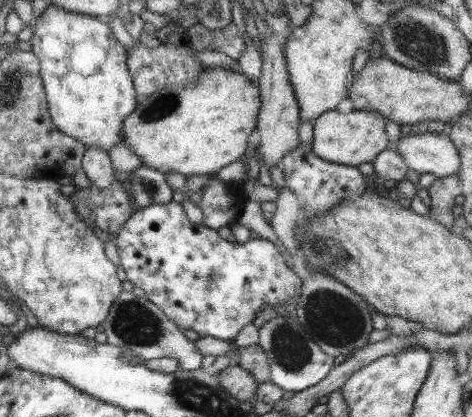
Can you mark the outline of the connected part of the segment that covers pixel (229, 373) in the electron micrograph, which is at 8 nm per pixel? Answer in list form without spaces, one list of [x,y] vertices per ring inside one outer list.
[[[231,364],[221,371],[217,377],[225,391],[231,397],[235,397],[237,401],[249,401],[251,397],[255,398],[259,383],[251,375],[251,372],[241,366]]]

